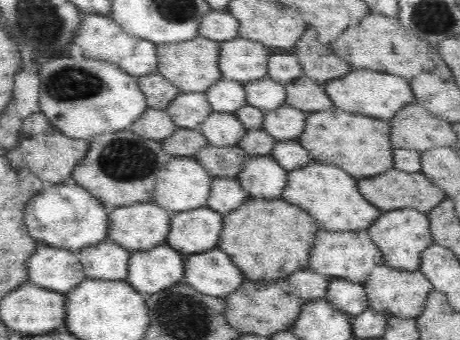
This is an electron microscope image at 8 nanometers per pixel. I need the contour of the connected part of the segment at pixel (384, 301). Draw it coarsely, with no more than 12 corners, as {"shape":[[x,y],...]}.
{"shape":[[378,264],[364,280],[369,309],[415,319],[433,284],[419,270]]}

